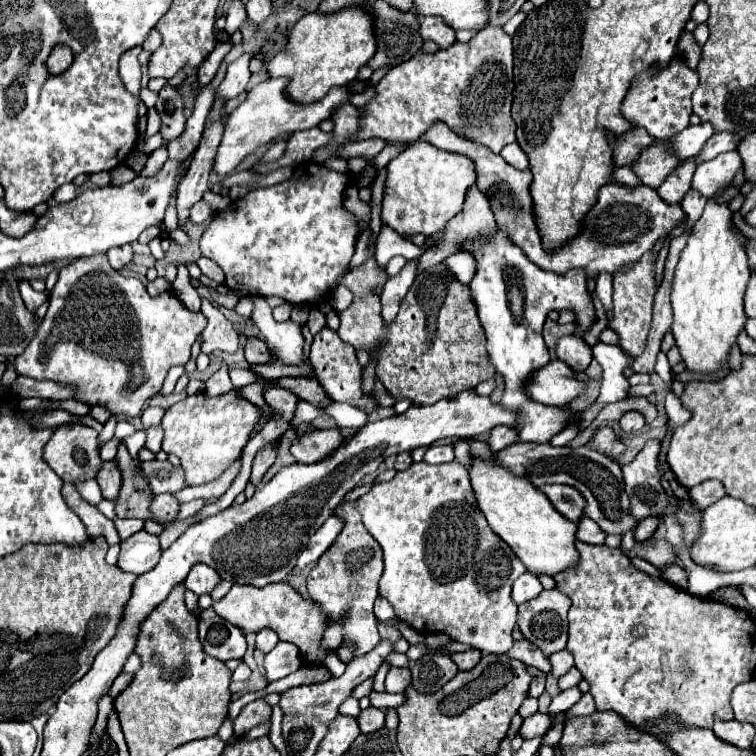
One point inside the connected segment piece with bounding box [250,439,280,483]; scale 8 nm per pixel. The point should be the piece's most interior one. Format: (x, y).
(265, 457)

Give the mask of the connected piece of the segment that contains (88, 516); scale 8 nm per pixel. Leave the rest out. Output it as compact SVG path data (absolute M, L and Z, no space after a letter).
M72 483L62 485L62 497L68 503L68 507L82 519L82 523L86 525L90 537L104 537L108 541L108 545L120 543L120 537L118 537L118 531L114 527L114 521L106 519L94 505L84 501L80 497L80 493L76 491L76 487L72 487Z

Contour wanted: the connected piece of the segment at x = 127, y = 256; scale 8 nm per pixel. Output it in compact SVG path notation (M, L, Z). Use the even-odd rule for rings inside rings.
M124 245L124 247L112 247L112 251L108 251L106 253L108 255L108 259L110 259L110 265L116 269L116 271L120 271L122 267L126 267L130 261L132 261L132 247L130 245Z

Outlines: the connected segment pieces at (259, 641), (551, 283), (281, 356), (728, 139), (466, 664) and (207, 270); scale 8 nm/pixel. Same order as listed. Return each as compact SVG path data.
M262 629L258 635L256 635L256 649L262 651L262 653L268 653L276 647L278 643L278 635L272 633L270 629Z
M496 227L496 231L486 233L480 239L462 243L460 249L468 251L476 259L476 273L468 287L470 297L478 309L480 323L486 331L486 347L490 353L490 361L506 383L502 405L510 411L514 409L520 415L520 441L546 443L568 425L572 415L568 415L560 407L546 407L534 403L524 395L522 387L530 371L540 369L548 363L548 349L542 341L542 325L550 311L572 310L580 336L594 325L596 309L586 287L586 273L584 269L572 269L564 275L558 275L536 267L532 261L528 261L520 247L516 247L508 239L508 231L504 231L502 227Z
M252 295L252 301L254 301L254 311L250 319L268 339L272 361L282 361L286 365L304 363L306 359L302 359L302 345L304 345L302 325L296 325L292 321L284 321L284 323L274 321L270 313L272 311L270 305L260 295Z
M720 131L720 133L714 133L708 143L704 145L704 149L700 151L700 159L708 161L720 153L726 153L726 151L734 151L736 149L736 135L732 135L732 131Z
M468 649L468 651L464 651L464 653L454 653L454 655L450 655L450 659L458 665L460 671L470 671L472 667L476 667L476 663L480 661L480 657L482 657L482 653L476 651L476 649Z
M200 257L200 259L196 261L196 265L200 267L200 271L202 271L206 277L214 279L218 285L224 283L224 271L222 271L214 261L210 261L210 259L206 259L206 257Z

